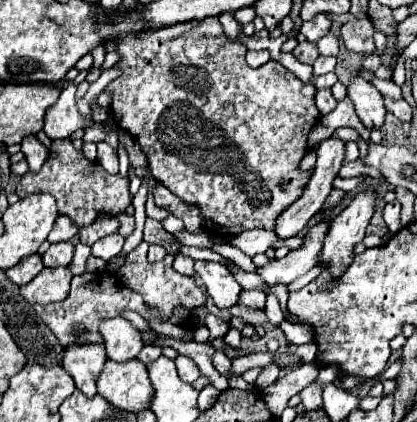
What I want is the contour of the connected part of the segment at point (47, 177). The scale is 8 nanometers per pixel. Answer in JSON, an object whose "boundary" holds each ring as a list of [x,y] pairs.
{"boundary":[[[55,139],[49,147],[49,155],[41,171],[27,171],[21,177],[17,185],[17,195],[23,199],[33,193],[51,193],[57,201],[59,213],[71,217],[79,227],[91,223],[91,219],[95,219],[99,213],[119,215],[131,205],[129,179],[107,173],[103,167],[99,167],[97,161],[87,161],[83,153],[73,147],[71,139]]]}

